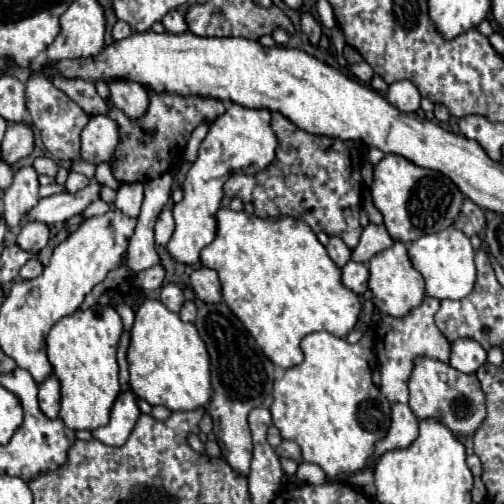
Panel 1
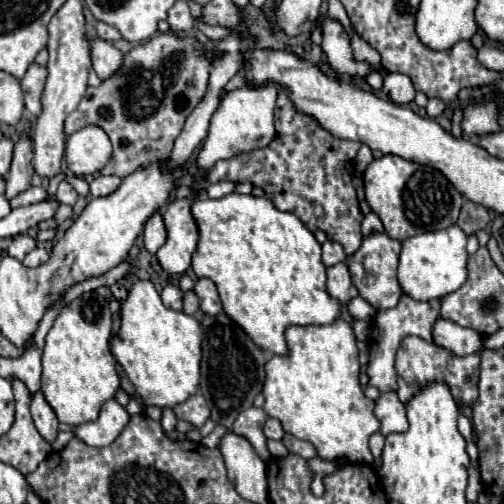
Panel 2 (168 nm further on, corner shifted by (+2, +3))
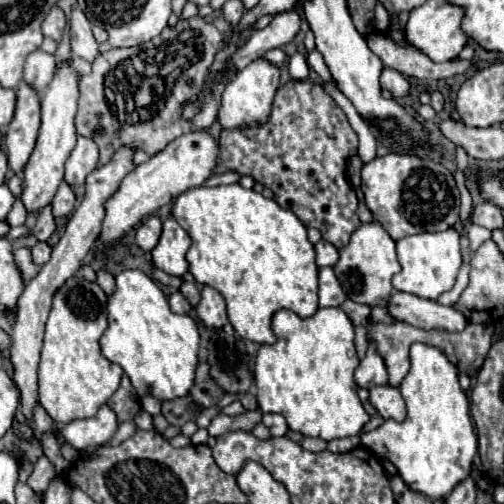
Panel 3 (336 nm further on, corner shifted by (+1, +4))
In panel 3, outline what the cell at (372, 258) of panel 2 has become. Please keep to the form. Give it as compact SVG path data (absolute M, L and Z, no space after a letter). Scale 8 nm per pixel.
M362 223L350 237L350 243L340 249L340 259L334 265L334 273L346 291L348 299L356 303L366 303L370 307L380 305L386 307L390 301L390 295L394 291L392 277L400 271L400 263L396 257L396 243L390 239L390 235L382 229L380 223Z

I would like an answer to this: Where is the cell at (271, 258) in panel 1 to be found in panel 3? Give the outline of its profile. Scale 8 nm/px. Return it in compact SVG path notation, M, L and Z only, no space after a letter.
M234 183L234 185L220 185L220 187L196 187L196 189L190 189L186 193L182 193L172 211L170 211L176 221L188 231L188 235L192 237L192 247L190 251L186 253L186 259L190 263L190 273L194 275L194 279L198 283L204 283L204 285L210 285L214 289L218 289L224 299L226 299L226 307L228 307L228 319L232 323L232 327L236 329L236 333L242 337L242 339L248 339L248 341L254 341L258 345L272 345L276 335L272 331L272 315L280 309L288 309L288 311L294 311L298 317L312 317L316 311L318 311L318 265L316 265L316 255L314 255L314 245L308 241L308 231L304 227L304 223L288 209L282 209L274 199L266 199L264 195L256 193L254 189L244 189L242 185Z

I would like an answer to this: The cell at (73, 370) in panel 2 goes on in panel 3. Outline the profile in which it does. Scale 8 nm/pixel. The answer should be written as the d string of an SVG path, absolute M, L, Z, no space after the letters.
M78 275L70 277L54 295L38 365L38 401L58 425L94 417L120 387L122 369L100 353L100 337L108 329L106 303L104 291Z

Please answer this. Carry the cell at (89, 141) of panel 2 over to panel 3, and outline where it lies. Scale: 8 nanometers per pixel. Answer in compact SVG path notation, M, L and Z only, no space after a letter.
M78 137L76 147L72 149L68 161L66 161L66 177L64 181L72 187L82 185L86 175L92 173L98 165L98 145L92 139Z

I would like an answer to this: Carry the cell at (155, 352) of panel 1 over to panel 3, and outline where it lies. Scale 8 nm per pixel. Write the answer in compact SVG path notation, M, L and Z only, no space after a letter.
M126 269L116 275L116 293L108 299L108 329L100 339L100 349L108 361L124 369L140 397L152 395L158 401L172 401L178 397L186 397L190 387L194 385L200 333L196 321L190 315L178 315L168 307L166 295L144 271Z

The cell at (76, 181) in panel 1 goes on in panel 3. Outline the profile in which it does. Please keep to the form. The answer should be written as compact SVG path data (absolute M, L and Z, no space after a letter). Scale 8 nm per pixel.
M62 181L58 187L58 193L52 199L54 217L68 217L74 211L74 201L76 201L76 197L74 197L72 187L66 181Z

